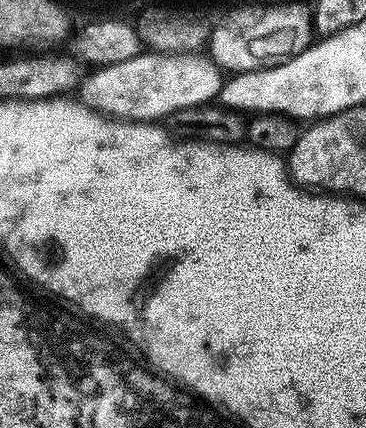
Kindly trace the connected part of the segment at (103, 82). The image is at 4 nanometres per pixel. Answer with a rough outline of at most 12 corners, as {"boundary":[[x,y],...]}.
{"boundary":[[141,52],[88,82],[92,109],[155,123],[219,99],[200,52]]}

